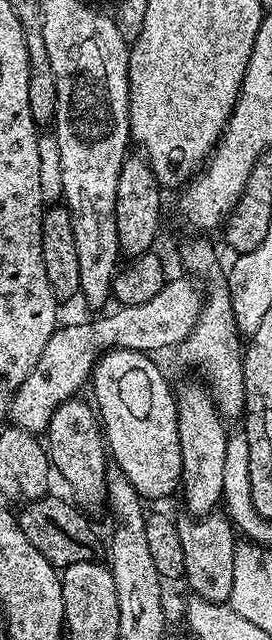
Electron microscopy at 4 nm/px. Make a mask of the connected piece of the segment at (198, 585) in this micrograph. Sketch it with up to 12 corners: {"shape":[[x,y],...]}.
{"shape":[[222,513],[177,520],[184,580],[229,604],[236,528]]}

